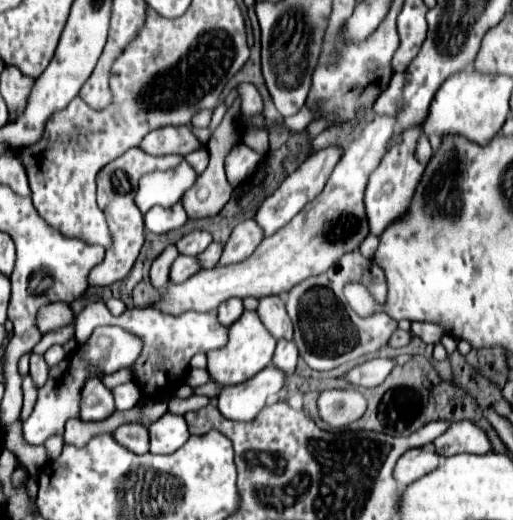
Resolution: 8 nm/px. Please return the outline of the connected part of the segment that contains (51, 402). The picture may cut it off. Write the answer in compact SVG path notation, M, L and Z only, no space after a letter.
M77 353L69 355L69 359L63 359L55 369L49 371L49 379L39 391L33 413L23 421L23 439L29 445L43 445L49 435L63 433L63 425L67 419L77 417L79 395L81 395L81 387L85 385L85 379L89 379L89 375L81 371L81 359L77 359Z

